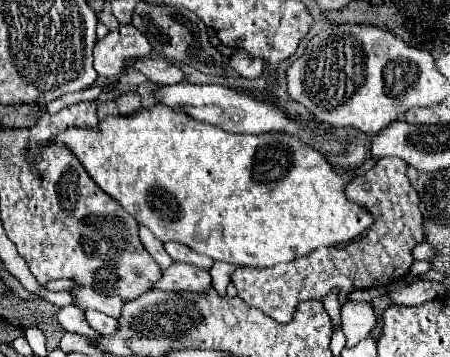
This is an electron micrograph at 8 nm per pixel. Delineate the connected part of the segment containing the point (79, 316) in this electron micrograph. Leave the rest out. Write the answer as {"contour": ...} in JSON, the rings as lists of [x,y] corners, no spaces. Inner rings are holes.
{"contour":[[[62,306],[56,314],[58,320],[64,320],[64,330],[68,332],[78,332],[82,336],[86,336],[88,340],[94,340],[98,336],[98,332],[94,332],[86,320],[84,320],[84,312],[76,306]]]}

